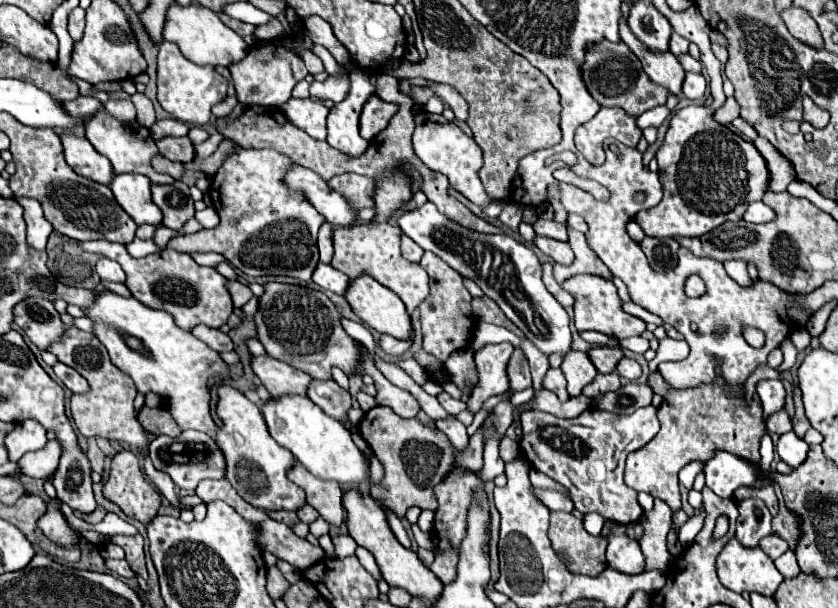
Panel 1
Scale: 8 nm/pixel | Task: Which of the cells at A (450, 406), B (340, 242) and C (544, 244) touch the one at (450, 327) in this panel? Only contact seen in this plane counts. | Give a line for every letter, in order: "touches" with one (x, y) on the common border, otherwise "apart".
A: apart
B: touches (430, 283)
C: apart

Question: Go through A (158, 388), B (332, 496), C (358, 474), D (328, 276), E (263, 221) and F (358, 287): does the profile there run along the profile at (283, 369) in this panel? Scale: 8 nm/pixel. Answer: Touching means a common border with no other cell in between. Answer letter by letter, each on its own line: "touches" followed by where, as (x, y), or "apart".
A: apart
B: apart
C: touches (289, 394)
D: apart
E: apart
F: apart

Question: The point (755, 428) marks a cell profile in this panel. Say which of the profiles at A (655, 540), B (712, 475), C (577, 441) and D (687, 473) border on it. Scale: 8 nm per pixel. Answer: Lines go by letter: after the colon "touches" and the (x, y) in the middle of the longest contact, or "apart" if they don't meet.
A: touches (666, 502)
B: touches (739, 456)
C: touches (640, 448)
D: touches (685, 464)

